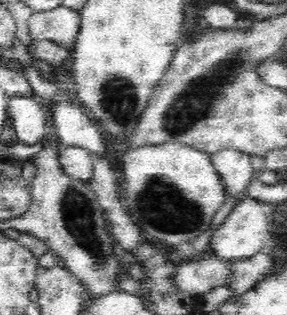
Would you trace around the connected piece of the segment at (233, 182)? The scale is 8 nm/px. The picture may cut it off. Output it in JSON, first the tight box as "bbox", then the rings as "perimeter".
{"bbox":[212,149,255,197],"perimeter":[[[235,149],[221,150],[212,155],[212,167],[215,167],[225,186],[227,197],[237,195],[251,185],[255,175],[251,158],[250,154]]]}

